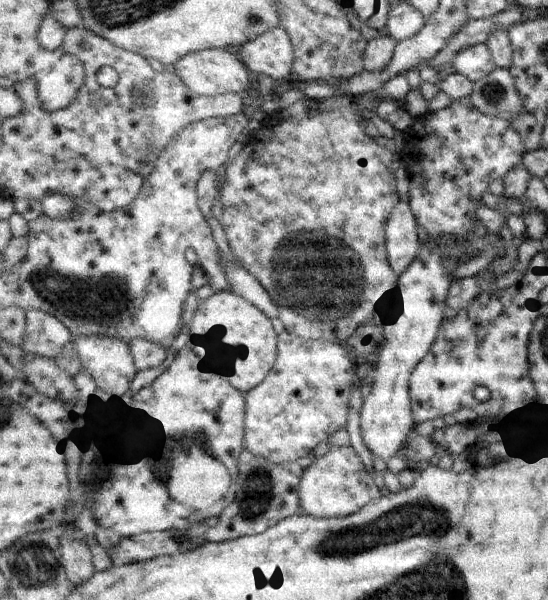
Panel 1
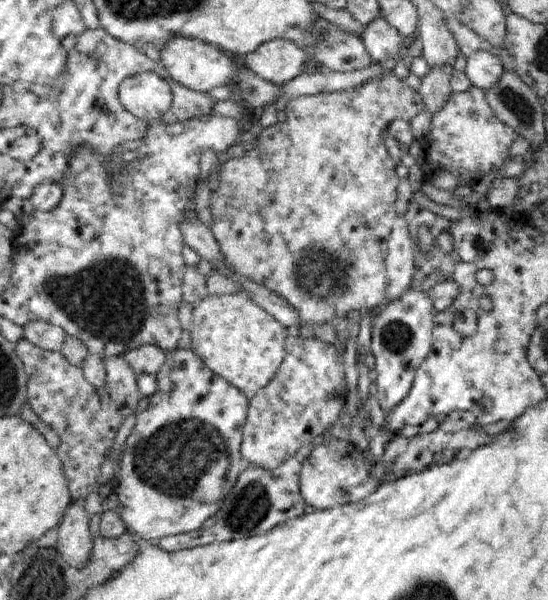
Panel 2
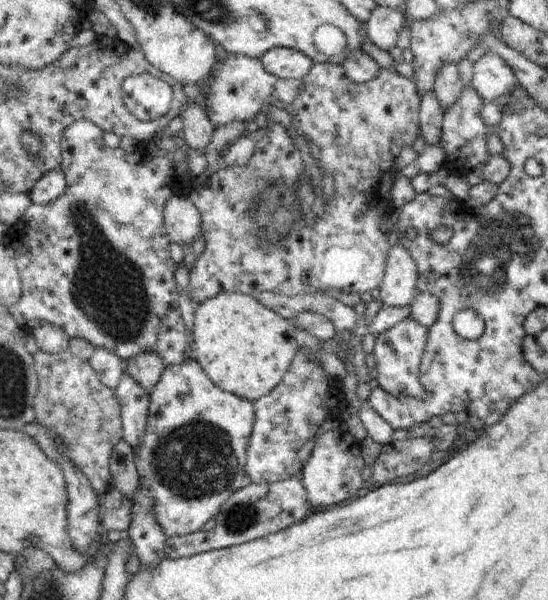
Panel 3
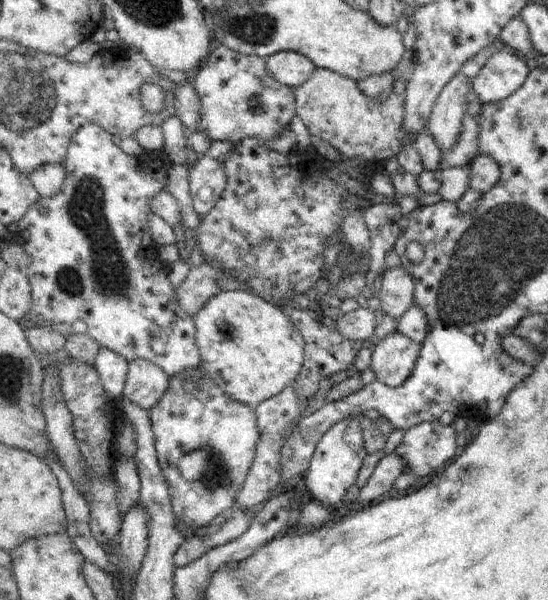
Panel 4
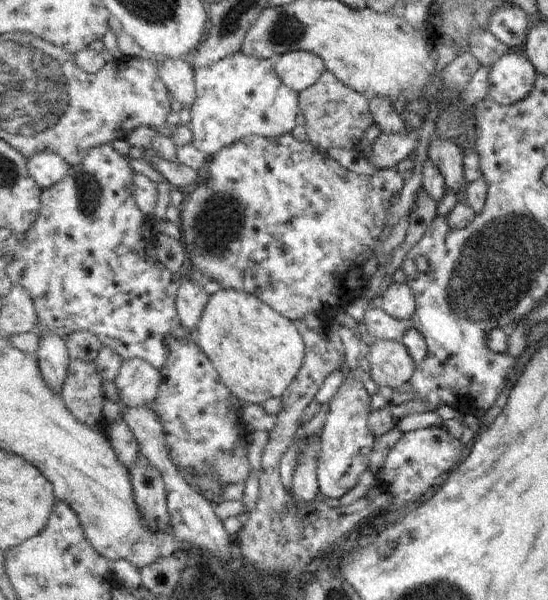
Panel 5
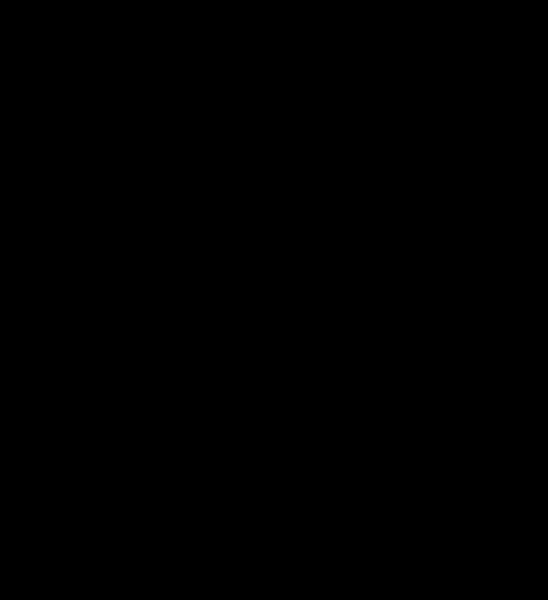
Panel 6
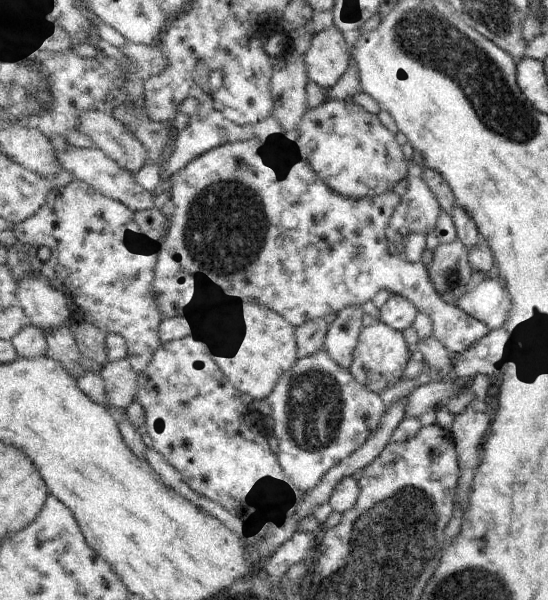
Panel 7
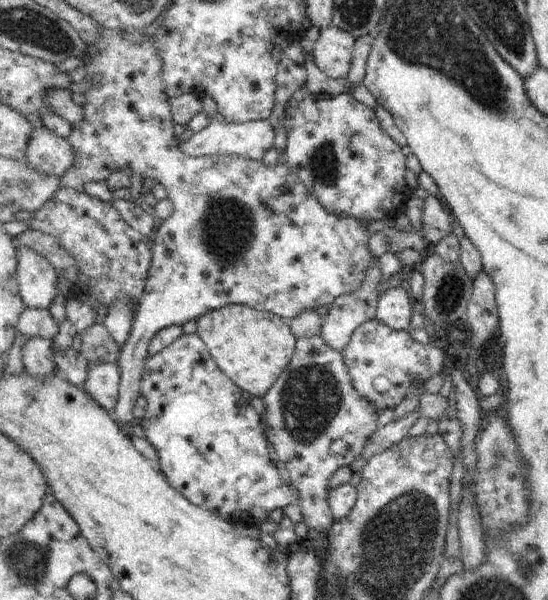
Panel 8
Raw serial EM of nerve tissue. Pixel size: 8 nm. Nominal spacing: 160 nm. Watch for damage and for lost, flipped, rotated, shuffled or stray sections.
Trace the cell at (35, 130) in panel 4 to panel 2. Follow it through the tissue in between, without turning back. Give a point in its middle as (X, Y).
(87, 111)

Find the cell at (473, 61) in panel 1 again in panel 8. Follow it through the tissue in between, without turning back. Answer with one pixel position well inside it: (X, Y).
(542, 86)

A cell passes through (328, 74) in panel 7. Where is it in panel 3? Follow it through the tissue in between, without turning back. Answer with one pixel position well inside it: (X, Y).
(288, 64)

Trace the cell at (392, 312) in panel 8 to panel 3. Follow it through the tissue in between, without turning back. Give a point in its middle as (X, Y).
(401, 286)

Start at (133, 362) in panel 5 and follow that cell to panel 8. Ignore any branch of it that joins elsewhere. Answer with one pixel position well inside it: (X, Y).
(103, 385)

